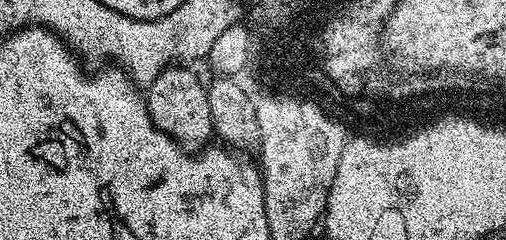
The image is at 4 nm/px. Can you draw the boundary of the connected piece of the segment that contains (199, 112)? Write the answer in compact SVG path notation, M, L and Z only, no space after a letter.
M185 65L167 66L154 82L149 83L148 109L150 118L156 123L158 129L173 138L183 150L198 152L209 147L216 134L212 120L212 107L208 104L207 83L201 82L192 71L185 70L182 66Z

